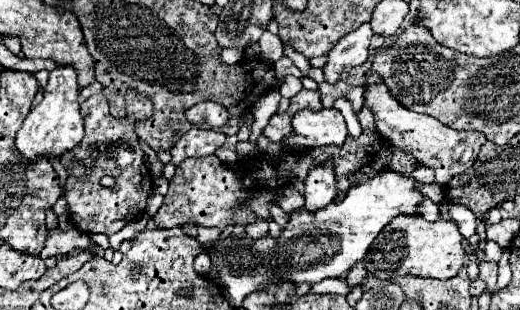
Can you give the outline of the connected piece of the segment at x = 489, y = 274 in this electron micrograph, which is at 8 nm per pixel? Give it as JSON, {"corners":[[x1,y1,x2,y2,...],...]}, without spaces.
{"corners":[[480,261,480,279,488,285,488,291,494,291,498,277,498,265,490,261]]}

